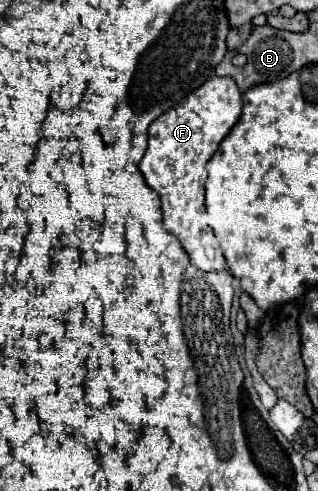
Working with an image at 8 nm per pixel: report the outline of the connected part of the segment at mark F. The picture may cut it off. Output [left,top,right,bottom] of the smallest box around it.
[140,77,242,271]

